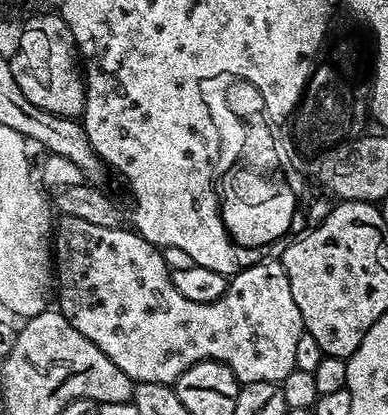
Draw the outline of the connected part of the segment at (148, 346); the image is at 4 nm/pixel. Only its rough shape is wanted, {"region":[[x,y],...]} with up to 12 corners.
{"region":[[126,226],[53,227],[58,310],[135,383],[206,359],[282,384],[305,332],[282,262],[177,293]]}

